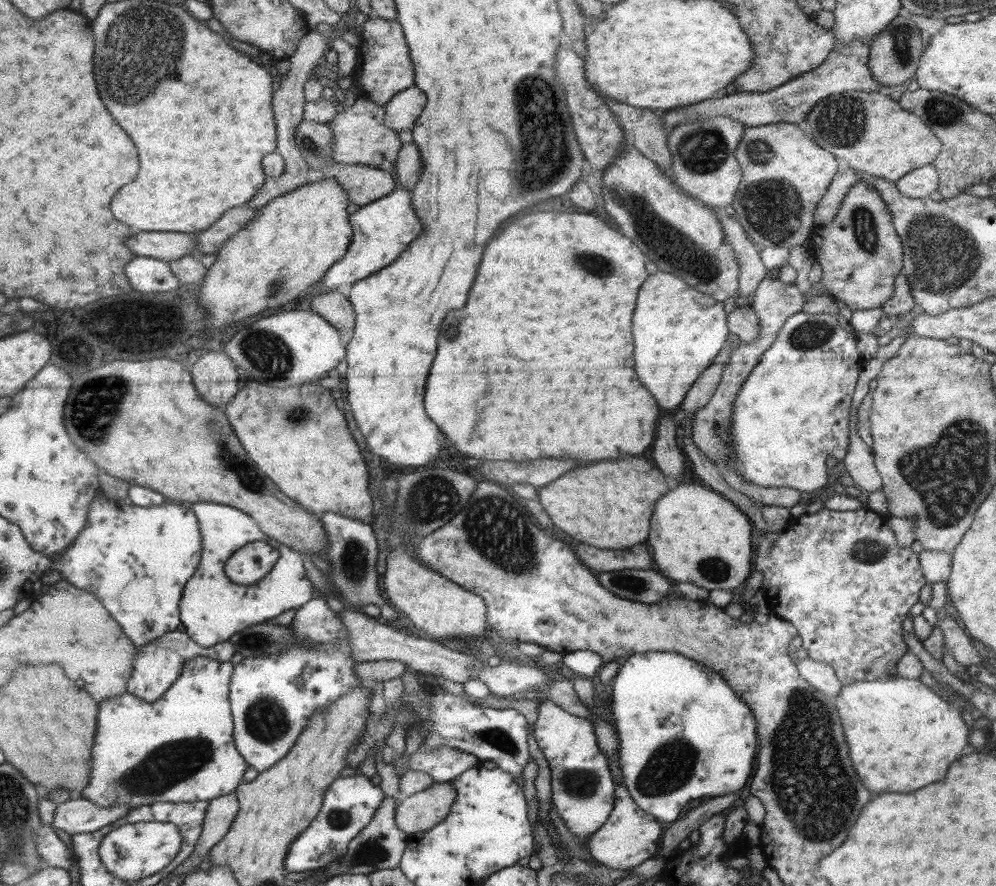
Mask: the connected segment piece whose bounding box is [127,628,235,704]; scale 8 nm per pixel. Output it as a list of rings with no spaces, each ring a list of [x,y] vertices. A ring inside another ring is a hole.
[[[179,628],[167,632],[160,638],[155,638],[142,648],[136,648],[135,651],[137,653],[134,659],[132,676],[127,682],[127,691],[140,698],[143,703],[149,704],[150,702],[156,702],[168,690],[168,687],[176,682],[187,660],[195,659],[197,656],[207,656],[220,662],[228,662],[235,653],[235,648],[229,640],[214,644],[210,648],[201,647]]]

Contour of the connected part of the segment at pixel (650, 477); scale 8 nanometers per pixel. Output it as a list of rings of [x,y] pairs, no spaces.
[[[624,456],[620,462],[598,462],[570,470],[540,488],[538,496],[554,526],[584,544],[618,550],[642,544],[648,538],[656,500],[668,490],[670,486],[666,484],[666,478],[650,462],[638,456]]]

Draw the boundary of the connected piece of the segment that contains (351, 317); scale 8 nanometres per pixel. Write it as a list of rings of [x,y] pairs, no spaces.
[[[321,289],[313,290],[314,296],[310,300],[309,310],[323,316],[323,318],[335,329],[343,340],[343,345],[352,338],[355,326],[355,312],[351,302],[337,291],[328,294],[320,294]]]

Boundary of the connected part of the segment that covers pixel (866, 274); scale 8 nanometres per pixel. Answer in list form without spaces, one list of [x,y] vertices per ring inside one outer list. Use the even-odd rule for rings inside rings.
[[[858,181],[848,190],[834,219],[827,225],[815,227],[817,255],[822,267],[819,288],[835,300],[842,300],[850,310],[868,310],[881,306],[894,295],[894,280],[902,269],[903,248],[893,227],[893,218],[880,193],[868,183]]]

